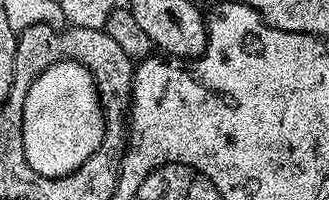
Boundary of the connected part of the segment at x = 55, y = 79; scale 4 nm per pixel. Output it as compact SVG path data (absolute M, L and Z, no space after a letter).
M80 63L49 65L28 87L22 108L22 146L32 171L45 177L76 171L102 145L105 126L98 88Z

